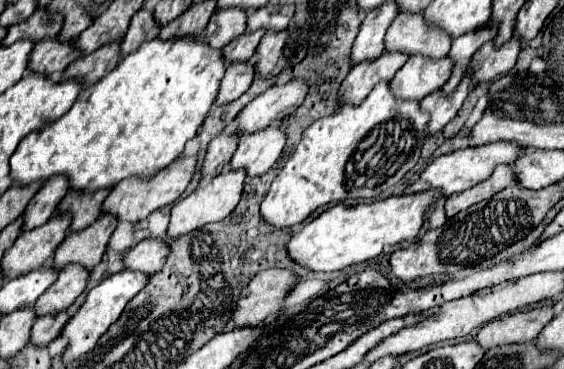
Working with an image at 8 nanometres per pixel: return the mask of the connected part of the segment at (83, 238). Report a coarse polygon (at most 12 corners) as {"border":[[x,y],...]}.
{"border":[[103,214],[85,230],[67,234],[49,266],[93,270],[117,220]]}

